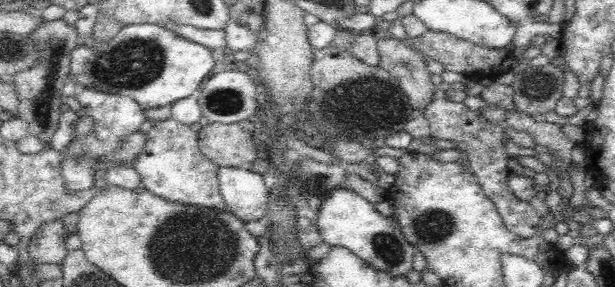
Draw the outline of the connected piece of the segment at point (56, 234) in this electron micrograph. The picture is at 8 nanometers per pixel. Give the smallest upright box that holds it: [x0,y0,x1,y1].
[28,220,69,264]

